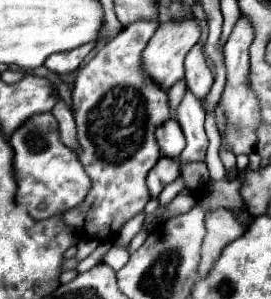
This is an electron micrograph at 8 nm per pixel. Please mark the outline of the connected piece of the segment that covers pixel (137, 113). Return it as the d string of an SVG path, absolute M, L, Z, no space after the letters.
M137 21L125 27L79 69L73 89L73 115L81 143L79 161L93 185L81 205L63 213L65 223L75 227L79 239L95 237L113 243L121 225L141 213L151 197L145 177L161 157L153 133L173 115L167 91L157 89L141 73L141 49L145 49L157 25L155 21Z

